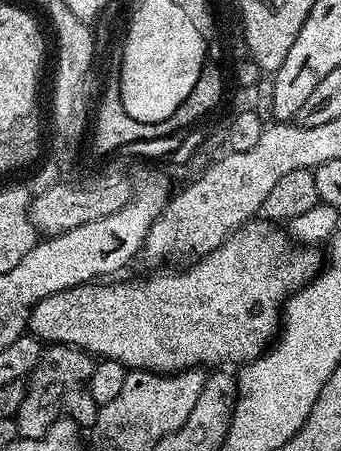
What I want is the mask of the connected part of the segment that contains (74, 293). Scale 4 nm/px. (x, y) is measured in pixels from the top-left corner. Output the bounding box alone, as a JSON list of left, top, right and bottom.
[28,220,322,375]

